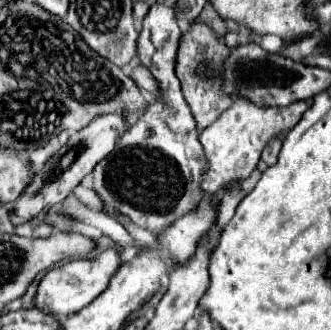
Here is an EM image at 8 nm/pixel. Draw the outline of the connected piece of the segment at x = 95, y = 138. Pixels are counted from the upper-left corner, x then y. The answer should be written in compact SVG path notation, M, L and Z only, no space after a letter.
M103 114L97 116L85 130L79 130L77 134L73 134L69 138L69 144L59 148L59 152L55 152L45 166L33 176L33 180L29 182L29 186L23 190L23 196L29 194L29 200L43 200L43 210L53 208L55 204L63 202L73 190L75 186L79 186L79 182L93 172L93 168L97 166L97 162L101 158L105 158L111 150L113 144L119 136L119 132L127 130L127 122L123 118L123 114Z

